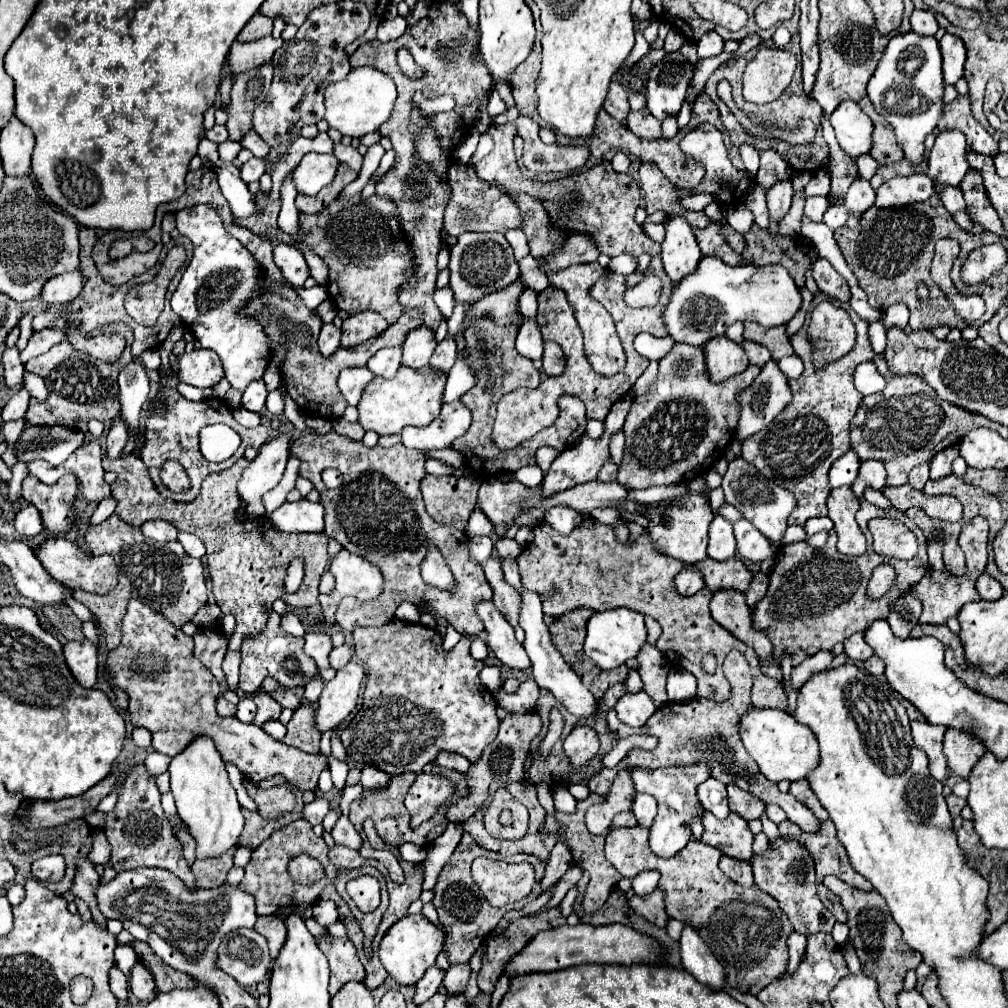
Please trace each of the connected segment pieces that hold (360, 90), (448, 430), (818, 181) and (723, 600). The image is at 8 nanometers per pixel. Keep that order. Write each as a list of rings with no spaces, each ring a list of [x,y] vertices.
[[[372,66],[352,68],[348,76],[340,82],[332,82],[326,88],[326,122],[350,138],[360,138],[364,134],[376,132],[384,122],[390,120],[396,102],[394,80],[378,72]]]
[[[454,400],[442,406],[440,416],[430,422],[426,428],[408,426],[402,430],[402,444],[414,450],[442,450],[450,448],[450,444],[460,438],[470,426],[470,410]]]
[[[818,172],[816,176],[812,176],[812,180],[806,184],[804,188],[806,196],[814,196],[814,194],[820,194],[820,196],[828,196],[830,192],[830,176],[828,172]]]
[[[736,590],[714,592],[714,596],[710,600],[710,612],[716,622],[720,622],[724,628],[730,628],[738,640],[742,640],[744,644],[748,644],[750,648],[756,650],[756,654],[760,656],[760,660],[764,664],[762,672],[766,676],[782,678],[780,668],[766,662],[766,658],[770,656],[770,650],[772,650],[772,644],[766,638],[766,634],[756,632],[752,628],[752,620],[750,620],[752,610],[748,608],[742,592],[736,592]]]

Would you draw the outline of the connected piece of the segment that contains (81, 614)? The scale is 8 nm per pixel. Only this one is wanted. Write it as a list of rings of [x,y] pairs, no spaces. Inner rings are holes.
[[[64,586],[64,602],[68,604],[68,608],[71,608],[74,614],[82,621],[91,620],[98,628],[99,624],[96,616],[86,608],[82,603],[72,598],[72,590],[68,586]]]

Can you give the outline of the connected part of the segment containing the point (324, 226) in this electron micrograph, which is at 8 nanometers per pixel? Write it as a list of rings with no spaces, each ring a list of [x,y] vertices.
[[[338,196],[324,212],[312,216],[300,214],[304,242],[328,264],[328,294],[340,310],[348,314],[372,310],[390,324],[402,316],[396,290],[412,276],[414,264],[406,256],[410,252],[398,226],[394,202],[380,196]]]

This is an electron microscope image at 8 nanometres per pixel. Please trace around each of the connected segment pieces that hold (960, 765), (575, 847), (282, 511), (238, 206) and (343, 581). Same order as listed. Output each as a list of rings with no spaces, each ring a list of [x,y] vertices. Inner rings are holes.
[[[948,728],[944,734],[944,754],[948,758],[948,766],[952,772],[968,778],[974,764],[986,752],[984,742],[968,730],[954,730]]]
[[[590,794],[588,800],[578,802],[578,812],[576,812],[576,814],[562,814],[562,812],[556,814],[556,818],[558,818],[560,826],[562,826],[562,832],[564,832],[564,836],[566,836],[566,842],[568,842],[568,846],[570,846],[574,864],[580,866],[582,870],[588,870],[590,876],[592,876],[592,878],[590,878],[590,884],[588,884],[588,890],[586,890],[586,894],[584,894],[584,904],[582,904],[588,914],[592,914],[594,910],[598,910],[598,908],[606,902],[606,898],[608,898],[610,890],[614,888],[614,884],[618,884],[620,878],[622,878],[622,876],[616,872],[616,868],[612,868],[612,864],[608,864],[608,860],[606,860],[606,856],[604,856],[604,840],[606,840],[606,834],[600,834],[600,836],[590,834],[588,828],[586,828],[586,822],[584,822],[584,812],[586,812],[586,808],[592,806],[592,804],[600,804],[600,802],[602,802],[602,796]]]
[[[310,500],[286,502],[276,512],[268,514],[274,528],[282,532],[314,532],[320,534],[324,530],[324,506]]]
[[[218,160],[216,174],[221,192],[228,200],[232,214],[236,218],[252,216],[252,212],[256,212],[254,194],[249,191],[247,184],[240,178],[240,170],[231,162]]]
[[[348,550],[338,552],[330,560],[328,570],[336,578],[336,588],[332,594],[320,598],[320,606],[324,612],[324,626],[326,626],[324,632],[328,632],[328,628],[332,626],[332,618],[334,618],[340,598],[356,596],[360,600],[370,600],[370,598],[376,598],[382,590],[380,570],[374,564],[370,564],[368,560],[356,556]]]

